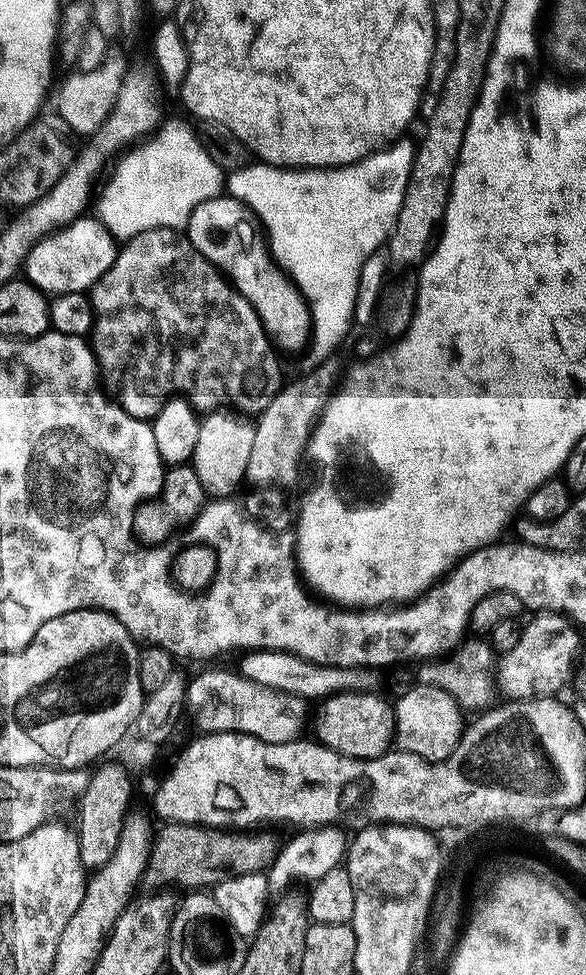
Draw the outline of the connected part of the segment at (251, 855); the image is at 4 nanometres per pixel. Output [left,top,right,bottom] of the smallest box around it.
[148,824,278,890]

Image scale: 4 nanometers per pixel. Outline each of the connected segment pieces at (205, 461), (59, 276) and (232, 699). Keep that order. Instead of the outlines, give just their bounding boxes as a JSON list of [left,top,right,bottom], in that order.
[[190,410,254,498],[22,216,118,294],[195,670,308,744]]

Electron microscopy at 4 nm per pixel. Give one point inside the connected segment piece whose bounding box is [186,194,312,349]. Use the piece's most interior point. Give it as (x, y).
(219, 229)

